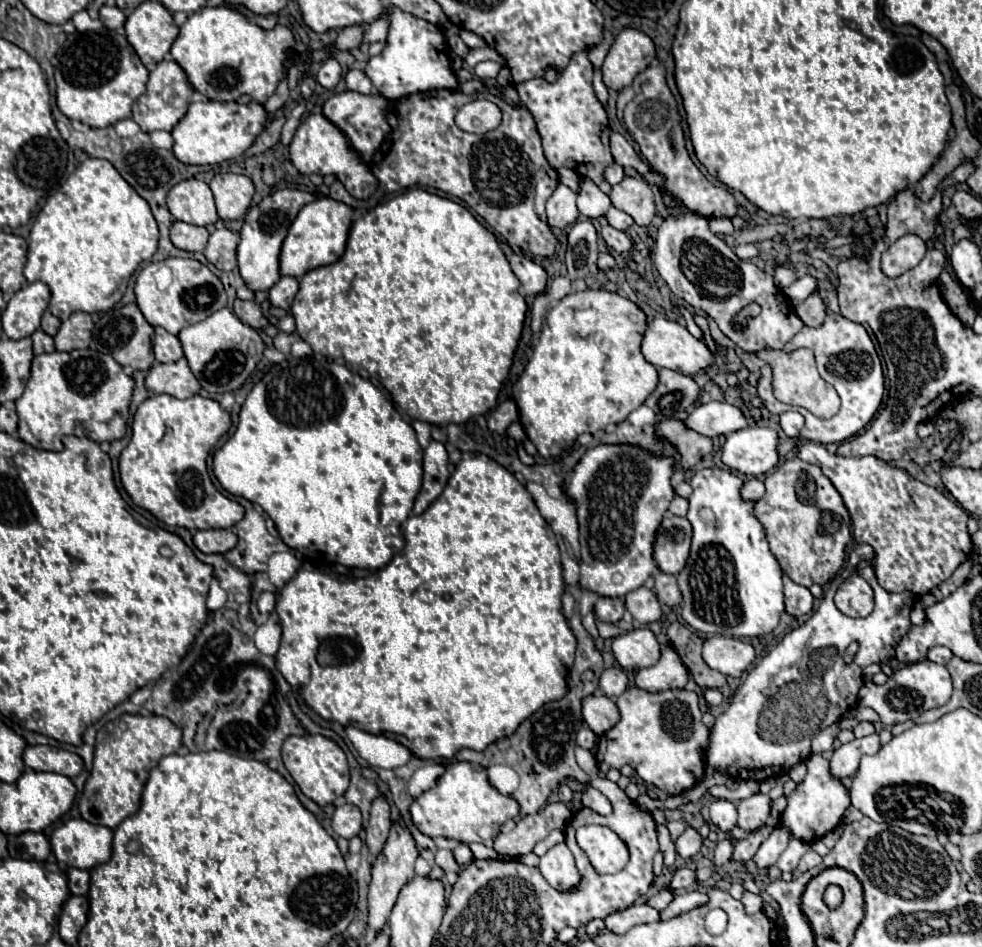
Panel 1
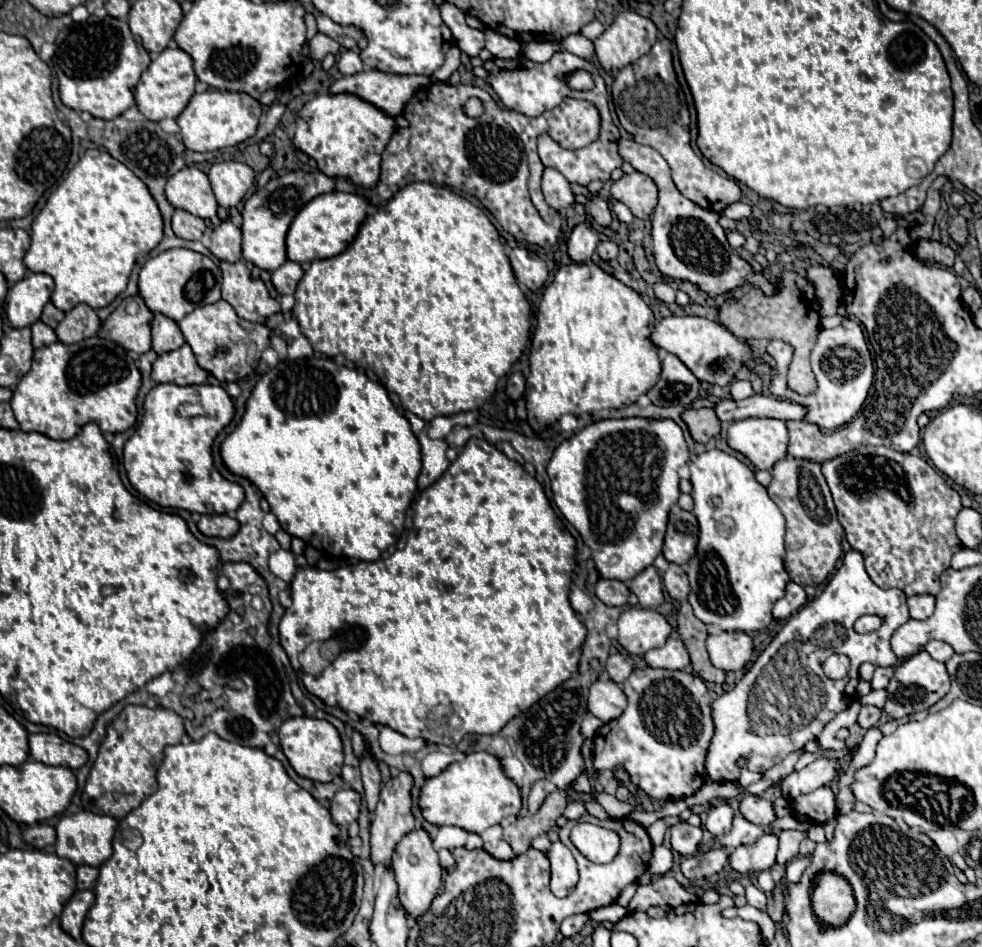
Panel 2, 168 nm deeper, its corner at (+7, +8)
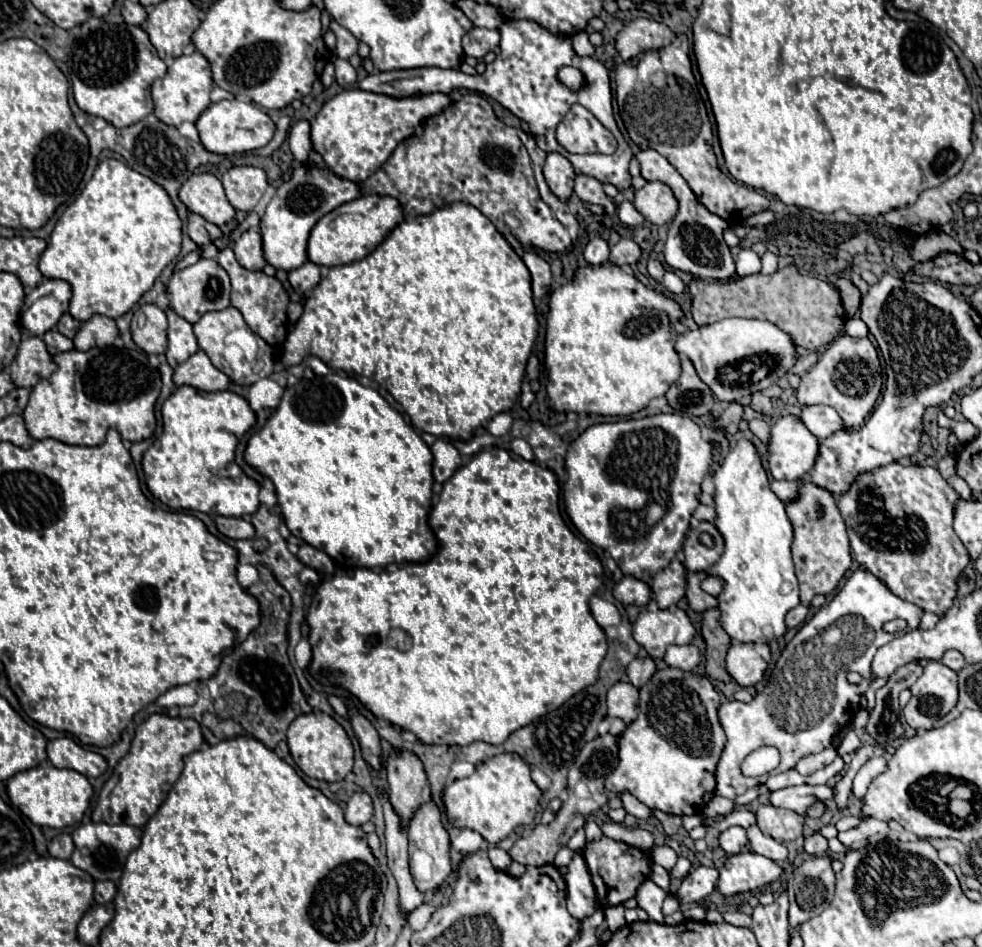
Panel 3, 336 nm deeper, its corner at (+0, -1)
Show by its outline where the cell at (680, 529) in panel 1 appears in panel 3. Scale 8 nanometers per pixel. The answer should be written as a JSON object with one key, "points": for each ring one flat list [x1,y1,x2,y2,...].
{"points":[[707,521,693,523,691,529,687,531,683,553,685,553,683,567,687,571,705,571,723,553,723,537,719,535,719,531,715,531,713,523]]}

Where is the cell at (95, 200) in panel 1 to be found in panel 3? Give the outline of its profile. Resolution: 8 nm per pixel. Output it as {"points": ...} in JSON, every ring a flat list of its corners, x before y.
{"points":[[103,159,81,195,61,213,47,241,47,249,39,259,39,271,47,279,63,279,71,285,73,295,69,301,69,313,73,319,87,321,95,313,117,319,153,287,153,281,179,255,179,251,181,221,167,191,125,163,117,159]]}

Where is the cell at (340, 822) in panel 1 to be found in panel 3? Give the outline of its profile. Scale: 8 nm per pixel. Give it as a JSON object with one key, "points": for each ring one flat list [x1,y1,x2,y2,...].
{"points":[[357,791,349,797,345,805,345,821,351,825,363,825,373,817,373,803,365,791]]}

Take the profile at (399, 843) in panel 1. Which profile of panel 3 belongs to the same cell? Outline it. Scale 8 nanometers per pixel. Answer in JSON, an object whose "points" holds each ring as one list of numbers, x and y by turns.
{"points":[[399,753,395,759,387,759,389,801,401,819,401,827,407,829,411,817,427,801,427,775,421,761,413,753]]}

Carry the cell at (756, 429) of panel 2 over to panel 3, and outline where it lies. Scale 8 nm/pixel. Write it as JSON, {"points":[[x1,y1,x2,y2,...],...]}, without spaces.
{"points":[[793,415,781,417,771,425,767,461,775,479,801,479,815,463,819,441]]}

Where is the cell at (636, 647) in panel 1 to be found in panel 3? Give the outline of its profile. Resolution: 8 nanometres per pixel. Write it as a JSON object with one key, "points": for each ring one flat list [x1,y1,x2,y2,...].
{"points":[[669,607,669,609,659,609,655,613,651,611,641,611,639,617,633,623,633,639,649,653,649,657,653,659,661,659,665,655,665,649,669,645,687,645,693,641,695,635,695,627,691,625,689,617,685,615,683,609,679,607]]}

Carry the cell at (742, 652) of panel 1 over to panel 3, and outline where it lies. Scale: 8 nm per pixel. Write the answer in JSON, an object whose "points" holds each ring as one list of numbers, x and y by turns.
{"points":[[733,641,725,667,727,673,741,685,741,687,753,687,759,683,767,671,771,659,771,651,767,643,737,643]]}

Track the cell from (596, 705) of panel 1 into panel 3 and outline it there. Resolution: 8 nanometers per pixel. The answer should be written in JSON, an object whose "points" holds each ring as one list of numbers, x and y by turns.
{"points":[[615,683,607,693,607,715,619,717,627,725,637,719,639,695,631,683]]}

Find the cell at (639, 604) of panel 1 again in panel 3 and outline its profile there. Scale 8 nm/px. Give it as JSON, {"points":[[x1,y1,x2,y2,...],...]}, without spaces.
{"points":[[677,559,653,577,651,593,659,609,669,609,685,595,685,569]]}

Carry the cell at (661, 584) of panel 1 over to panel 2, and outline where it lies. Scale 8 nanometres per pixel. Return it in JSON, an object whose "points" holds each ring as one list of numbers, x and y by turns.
{"points":[[670,564,670,568,664,572,664,588,674,600,686,600,688,598,688,576,686,570,678,564]]}

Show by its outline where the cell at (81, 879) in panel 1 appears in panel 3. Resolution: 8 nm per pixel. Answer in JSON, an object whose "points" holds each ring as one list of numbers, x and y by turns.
{"points":[[97,881,97,883,95,883,95,893,93,893,95,903,105,905,105,903,113,901,115,891,117,891,117,885,115,885,115,883,111,883,111,881]]}

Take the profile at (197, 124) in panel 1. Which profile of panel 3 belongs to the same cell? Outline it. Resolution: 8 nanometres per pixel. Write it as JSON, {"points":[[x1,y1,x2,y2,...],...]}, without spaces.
{"points":[[227,99,227,101,219,101,209,105,201,117,195,121,197,131,199,131,199,139,201,145,211,151,211,153,219,153,219,155,233,155,233,153,245,153,245,151,253,151,259,147,265,147,275,131,275,123,271,121,271,117,251,105,251,103,243,103,237,99]]}

